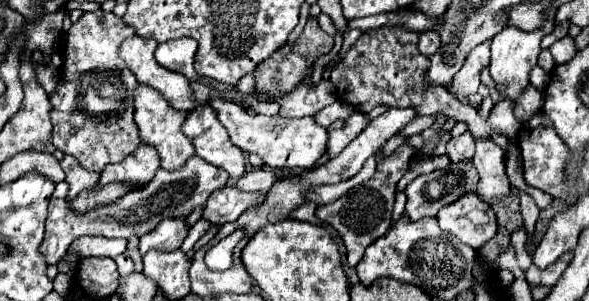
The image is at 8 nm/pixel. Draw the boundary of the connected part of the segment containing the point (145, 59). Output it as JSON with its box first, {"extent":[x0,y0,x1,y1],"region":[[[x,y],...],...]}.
{"extent":[118,36,196,110],"region":[[[132,36],[120,44],[118,54],[134,72],[138,82],[156,88],[178,110],[194,110],[196,102],[190,92],[190,80],[186,80],[186,76],[178,76],[178,72],[162,68],[154,58],[156,46],[156,40]]]}

